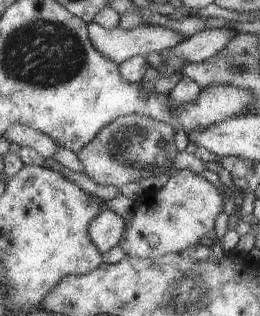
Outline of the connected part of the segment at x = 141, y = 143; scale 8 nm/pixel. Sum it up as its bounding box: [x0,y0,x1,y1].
[76,114,179,187]

